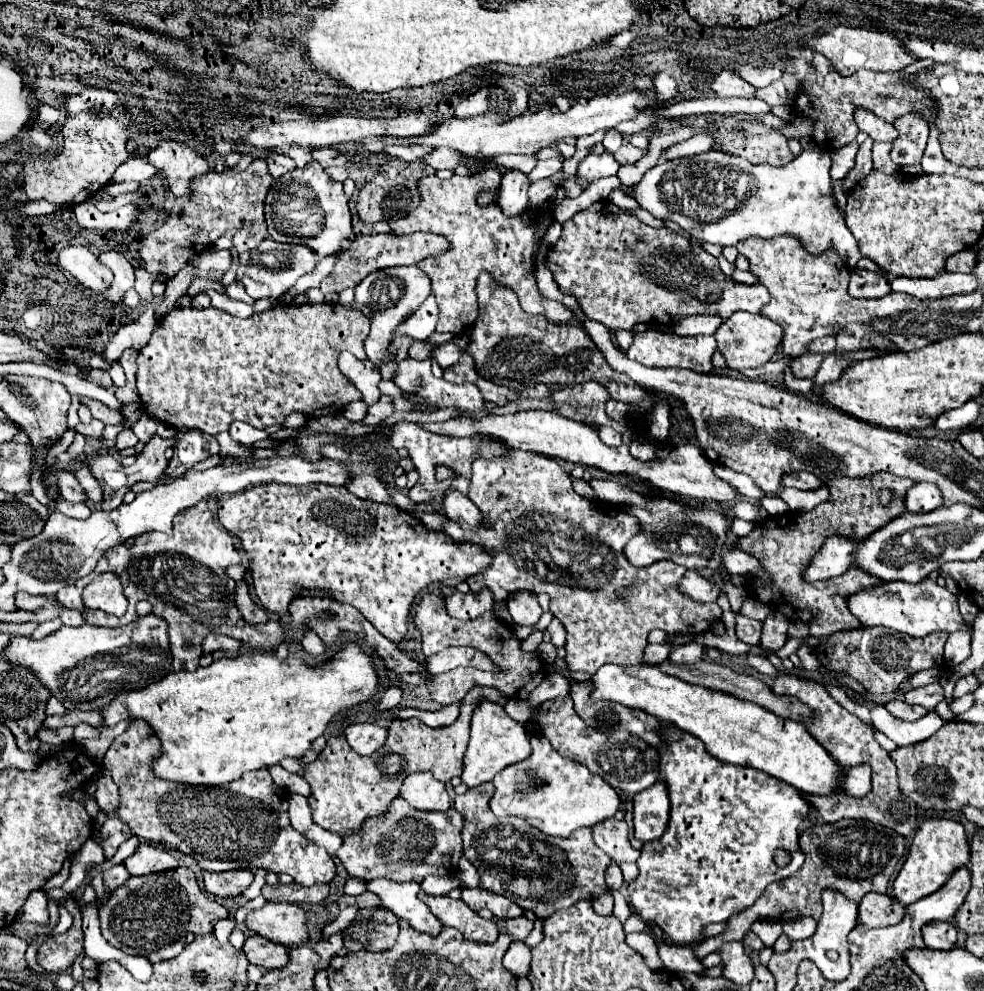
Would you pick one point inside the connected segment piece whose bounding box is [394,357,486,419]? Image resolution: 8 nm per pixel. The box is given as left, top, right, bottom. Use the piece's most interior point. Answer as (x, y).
(413, 376)

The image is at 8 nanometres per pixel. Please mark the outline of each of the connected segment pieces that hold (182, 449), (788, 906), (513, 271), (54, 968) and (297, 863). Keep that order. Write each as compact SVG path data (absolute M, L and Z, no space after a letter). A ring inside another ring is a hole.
M198 429L180 431L174 445L174 455L168 461L166 473L170 473L170 477L166 477L166 481L182 477L196 463L204 461L210 455L216 455L218 449L218 441L206 433L200 433Z
M840 819L836 823L826 823L822 827L806 829L800 835L800 847L806 855L806 861L798 873L784 881L770 883L758 901L736 913L726 927L726 933L716 935L714 939L702 941L694 947L694 953L704 959L708 953L722 947L726 941L742 941L744 933L756 919L778 919L778 921L792 921L798 917L812 917L818 919L822 915L822 891L834 889L850 897L852 901L860 903L862 897L870 891L886 893L888 881L898 867L898 861L904 857L906 841L892 829L882 825L874 825L870 821L856 821L856 819Z
M486 169L474 177L454 175L450 179L438 179L436 175L424 177L418 187L422 193L422 203L404 219L390 221L394 233L414 233L428 231L444 235L452 241L452 249L444 255L430 257L418 263L418 269L426 271L432 279L432 293L436 295L436 303L440 307L438 333L462 333L470 325L474 325L479 315L477 295L474 293L478 275L488 271L500 285L512 289L522 303L522 309L532 315L544 315L550 323L570 323L572 313L564 305L554 299L542 297L534 283L534 265L532 255L536 251L536 223L524 225L522 217L508 219L502 215L500 207L488 205L478 207L476 197L482 189L498 187L500 173L496 169Z
M68 899L64 903L68 913L74 917L72 927L62 935L50 935L36 951L36 961L40 967L44 967L48 973L62 973L68 967L72 967L74 959L82 953L82 917L78 903L74 899Z
M134 721L130 727L114 739L108 747L102 765L110 771L114 783L120 789L120 807L118 817L130 825L132 833L138 839L160 843L164 849L176 849L184 855L196 859L196 863L206 871L232 871L232 869L268 869L274 873L288 873L300 885L330 883L336 875L336 865L326 849L310 843L302 837L288 819L288 791L276 787L268 769L256 769L244 773L238 781L230 785L186 785L172 783L154 777L152 763L160 757L162 745L156 733L150 733L146 721Z

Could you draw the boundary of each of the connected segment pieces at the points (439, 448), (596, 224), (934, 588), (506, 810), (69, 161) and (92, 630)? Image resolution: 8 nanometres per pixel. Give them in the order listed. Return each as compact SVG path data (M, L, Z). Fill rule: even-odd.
M400 421L396 425L392 425L392 437L388 439L388 447L400 449L406 447L410 451L410 459L414 461L420 479L418 483L408 491L408 497L416 503L430 503L432 499L438 501L442 505L442 497L444 497L444 489L446 487L454 487L462 493L468 493L470 487L470 477L472 477L472 461L476 457L486 457L486 459L496 459L500 455L504 455L504 451L508 449L506 445L502 445L500 441L492 441L490 437L474 437L474 439L454 439L454 437L446 437L446 435L436 435L430 431L424 431L420 425L416 423L406 423ZM436 465L446 465L450 469L454 469L460 477L454 481L442 481L438 483L434 477L434 467Z
M610 199L592 203L588 209L576 213L572 219L564 223L562 237L554 247L550 247L546 255L546 267L552 271L552 277L558 283L560 291L564 291L566 295L574 295L586 317L606 325L610 331L632 329L636 323L672 325L684 317L706 313L720 315L724 319L736 311L760 313L760 309L770 301L768 291L760 283L742 285L726 277L718 267L718 259L706 253L700 243L692 243L688 241L688 237L668 227L654 229L642 223L634 215L634 211L624 211L616 207ZM622 231L632 231L638 237L640 245L620 245Z
M926 579L920 583L906 583L906 581L888 581L878 587L870 587L864 591L858 591L848 597L848 609L864 627L884 625L902 633L908 633L910 637L924 637L932 631L960 631L966 629L956 595L952 595L946 587L940 587L936 581Z
M534 735L530 745L532 755L528 759L502 769L494 779L496 793L490 801L490 809L496 817L514 815L526 819L552 837L570 837L570 833L580 827L592 827L614 817L620 809L620 797L600 775L558 755L550 741L540 735Z
M84 87L80 95L64 97L64 111L68 111L68 121L62 123L62 153L52 155L48 159L34 159L24 165L26 179L24 187L28 197L46 199L50 203L62 205L78 205L98 189L110 183L116 167L124 163L132 153L126 149L126 141L122 139L130 113L124 111L122 101L126 95Z
M156 615L138 617L138 621L122 627L96 627L96 625L82 625L82 627L60 627L58 631L50 633L44 639L28 639L28 637L16 637L12 643L4 649L4 653L10 661L20 663L28 669L32 669L44 687L52 691L52 695L66 705L66 709L102 709L106 707L116 695L122 691L136 691L144 689L150 683L160 681L164 675L172 671L170 661L170 641L166 633L166 621L162 621Z

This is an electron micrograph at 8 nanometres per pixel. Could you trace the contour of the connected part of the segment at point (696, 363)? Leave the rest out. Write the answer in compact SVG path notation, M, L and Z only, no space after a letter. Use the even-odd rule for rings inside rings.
M646 329L634 337L634 343L626 351L626 355L632 361L638 361L646 367L680 367L680 369L692 369L698 373L710 373L714 351L716 351L716 339L712 335L680 337L680 335L666 335L654 329Z

